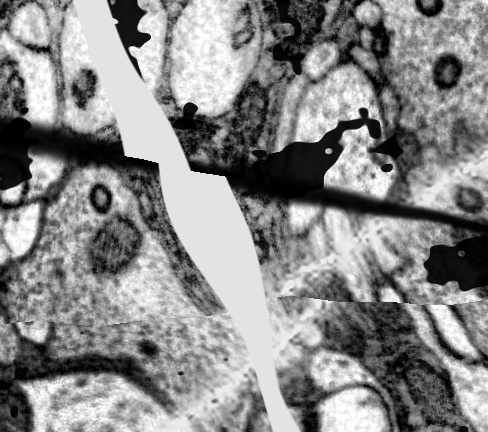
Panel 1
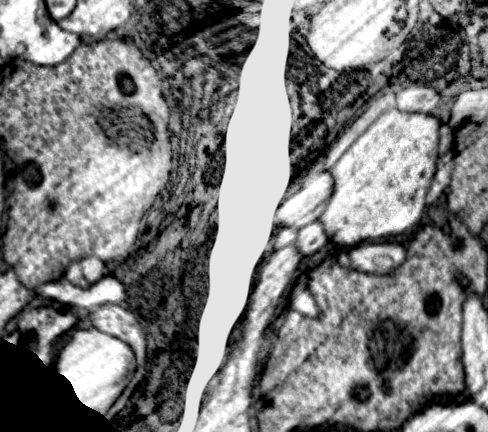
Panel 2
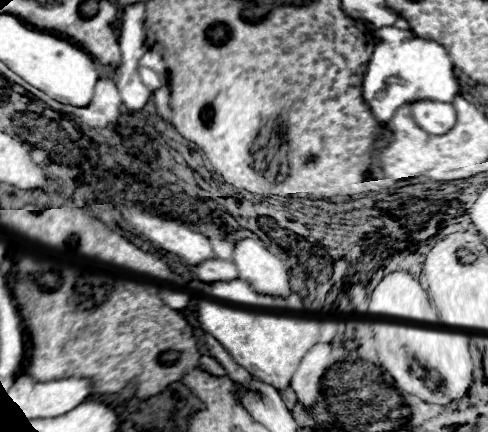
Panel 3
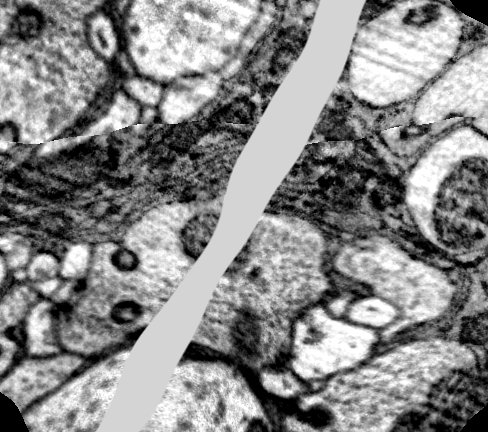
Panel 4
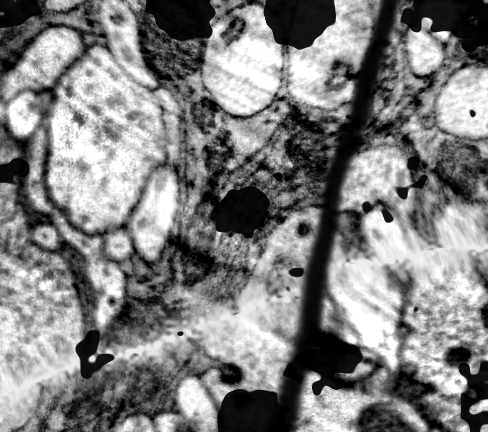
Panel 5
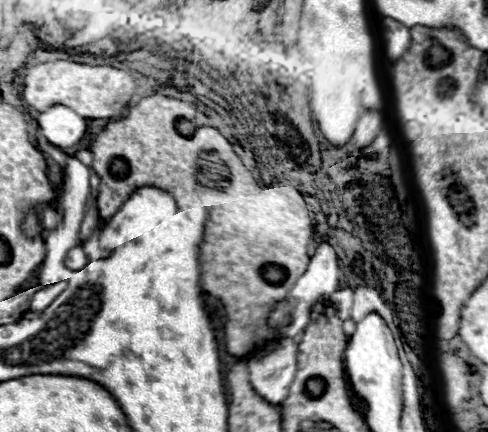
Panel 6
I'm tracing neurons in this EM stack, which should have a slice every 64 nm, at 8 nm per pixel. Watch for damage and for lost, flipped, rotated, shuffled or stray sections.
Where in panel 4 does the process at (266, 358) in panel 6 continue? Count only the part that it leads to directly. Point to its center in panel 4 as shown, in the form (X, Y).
(39, 330)

